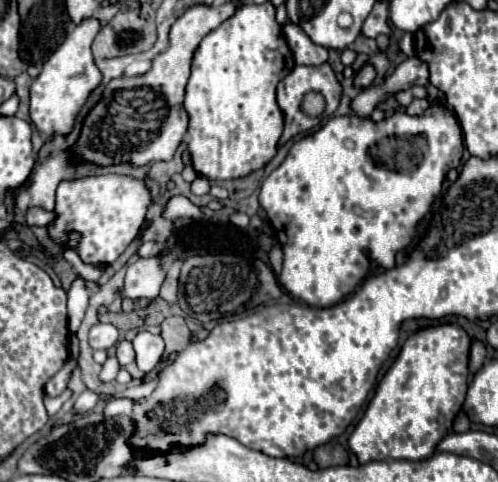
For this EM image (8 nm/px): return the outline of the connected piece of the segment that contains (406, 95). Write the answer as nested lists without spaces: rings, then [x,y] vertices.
[[[407,88],[407,90],[399,90],[399,92],[395,92],[395,100],[401,104],[401,106],[407,106],[407,104],[411,104],[411,100],[413,98],[425,98],[427,96],[427,92],[425,92],[425,88]]]

